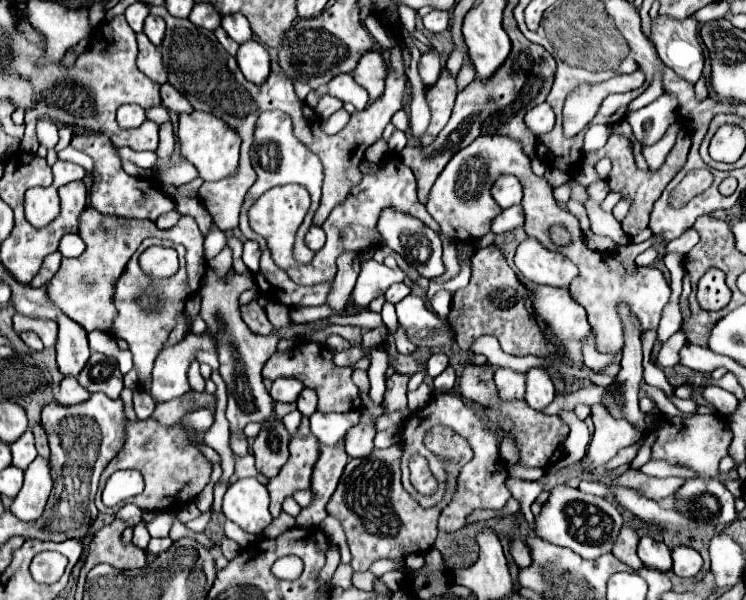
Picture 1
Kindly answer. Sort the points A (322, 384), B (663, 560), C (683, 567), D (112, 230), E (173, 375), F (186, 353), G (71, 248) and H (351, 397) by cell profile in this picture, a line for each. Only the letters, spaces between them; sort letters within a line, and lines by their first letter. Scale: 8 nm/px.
A H
B
C
D
E F
G

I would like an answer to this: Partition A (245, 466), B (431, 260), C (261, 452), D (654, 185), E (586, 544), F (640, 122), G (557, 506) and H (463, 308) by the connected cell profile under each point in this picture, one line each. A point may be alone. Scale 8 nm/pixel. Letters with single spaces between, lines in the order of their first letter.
A
B
C
D
E G
F
H

